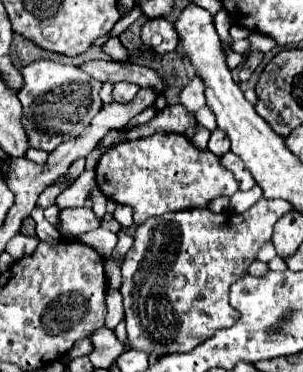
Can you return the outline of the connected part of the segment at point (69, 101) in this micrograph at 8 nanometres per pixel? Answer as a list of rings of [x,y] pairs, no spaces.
[[[36,60],[22,68],[24,90],[20,92],[20,102],[24,108],[22,124],[30,138],[30,146],[36,150],[52,152],[64,140],[78,136],[100,112],[100,88],[102,82],[90,78],[76,66],[64,66],[52,60]]]

